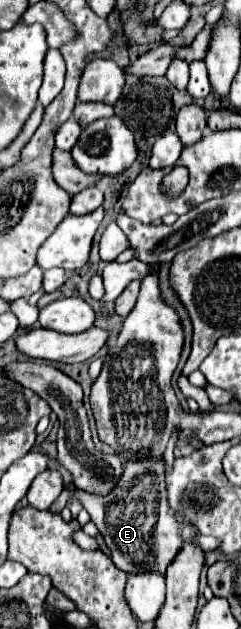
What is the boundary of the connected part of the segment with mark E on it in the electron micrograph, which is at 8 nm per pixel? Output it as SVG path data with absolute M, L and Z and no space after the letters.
M142 456L142 460L128 460L124 464L124 472L110 496L94 496L82 490L72 492L72 496L84 504L92 522L100 530L106 546L110 548L112 562L124 572L166 572L182 546L178 532L180 522L170 512L164 476L164 458L150 460L150 456Z

